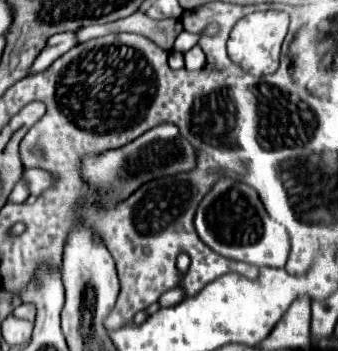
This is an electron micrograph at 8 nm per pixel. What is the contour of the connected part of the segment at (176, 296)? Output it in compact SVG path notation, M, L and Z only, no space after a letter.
M179 287L179 289L167 291L167 293L159 299L159 303L161 303L161 307L171 307L171 305L175 305L175 303L181 303L183 299L185 299L185 293L183 293L183 289Z

